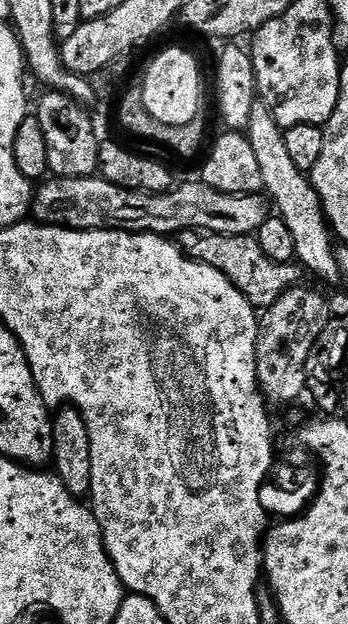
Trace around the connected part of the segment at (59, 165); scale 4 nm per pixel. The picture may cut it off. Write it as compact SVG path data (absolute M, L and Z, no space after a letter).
M48 90L47 96L39 103L37 114L41 121L41 129L45 129L45 141L49 145L50 174L60 179L72 179L73 177L85 177L99 171L99 145L101 136L95 132L95 123L84 104L79 103L73 97L60 91Z

